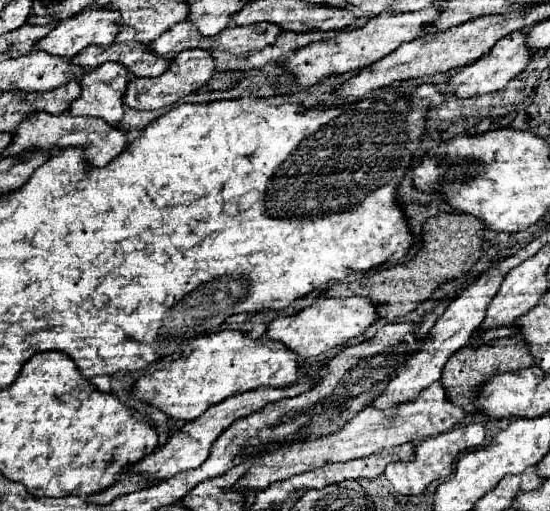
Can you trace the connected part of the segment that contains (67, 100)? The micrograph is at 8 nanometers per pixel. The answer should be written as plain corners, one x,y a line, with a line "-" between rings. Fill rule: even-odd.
67,81
65,85
53,89
53,91
45,91
39,95
39,103
37,109
51,113
51,115
61,115
69,109
69,105
79,97
81,87
77,81

